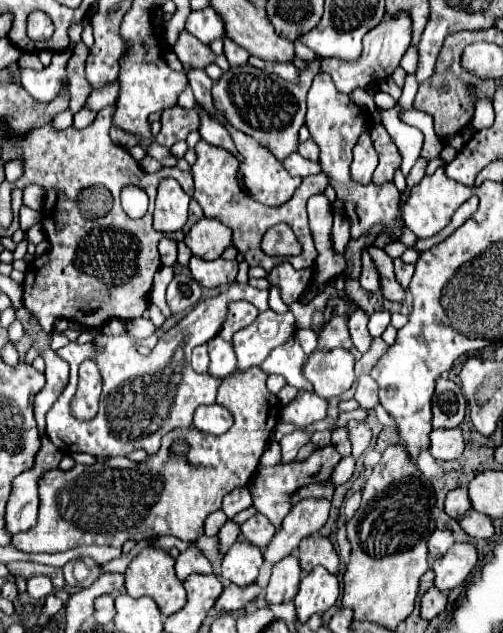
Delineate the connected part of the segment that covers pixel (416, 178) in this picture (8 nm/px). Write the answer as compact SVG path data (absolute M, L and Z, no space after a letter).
M420 157L420 159L416 161L416 165L412 167L412 171L406 175L406 191L404 191L402 197L400 197L400 217L402 217L402 205L404 205L404 201L408 199L412 187L414 187L416 183L420 183L420 179L424 177L424 167L426 167L426 159Z

